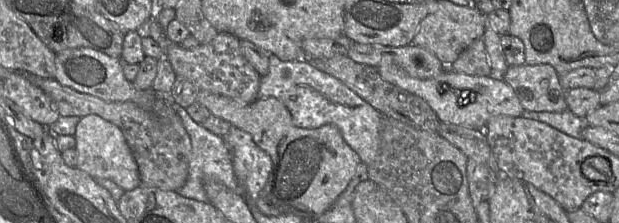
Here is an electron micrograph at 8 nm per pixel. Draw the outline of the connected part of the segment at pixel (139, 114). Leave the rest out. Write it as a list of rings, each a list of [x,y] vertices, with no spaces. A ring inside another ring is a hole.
[[[26,74],[35,86],[45,92],[56,104],[61,116],[83,117],[96,114],[117,125],[137,162],[141,184],[168,191],[178,191],[184,186],[189,174],[191,138],[175,111],[170,95],[158,98],[151,111],[133,102],[107,102],[87,93],[78,92],[60,84],[57,80]]]

